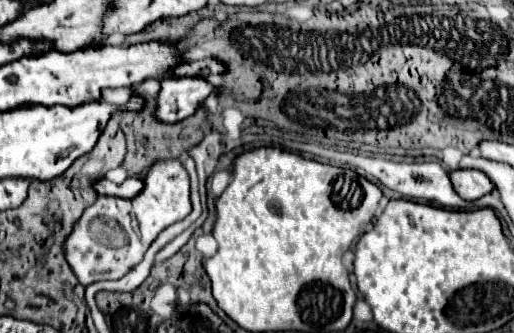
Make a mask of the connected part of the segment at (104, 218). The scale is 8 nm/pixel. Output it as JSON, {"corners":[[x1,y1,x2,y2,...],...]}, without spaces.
{"corners":[[177,159,159,161,145,177,141,195,133,199,101,195,91,207,87,207,67,245,71,269,81,285,95,283,95,271,99,271,99,281,103,281,103,271,107,271,107,279,121,279,141,263,143,255,163,229,185,219,189,213,191,199,187,171]]}

